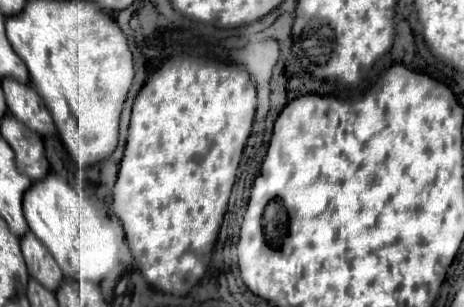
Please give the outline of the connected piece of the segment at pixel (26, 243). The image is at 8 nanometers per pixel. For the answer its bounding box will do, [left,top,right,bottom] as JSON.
[20,231,62,291]

